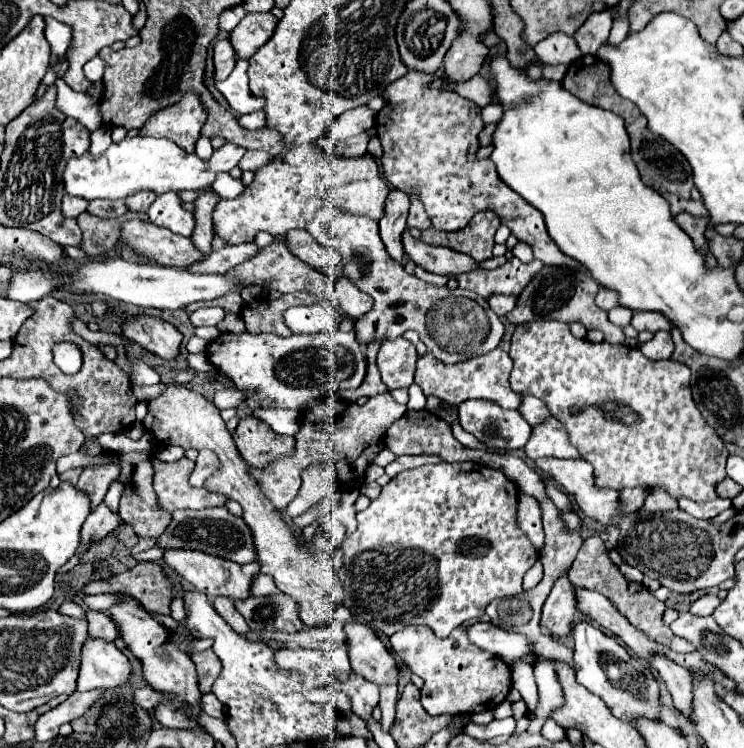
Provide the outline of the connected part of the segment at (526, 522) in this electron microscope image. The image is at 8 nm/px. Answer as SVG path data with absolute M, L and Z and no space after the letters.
M521 494L519 498L519 526L527 534L527 538L541 550L543 548L543 526L539 502L535 498Z

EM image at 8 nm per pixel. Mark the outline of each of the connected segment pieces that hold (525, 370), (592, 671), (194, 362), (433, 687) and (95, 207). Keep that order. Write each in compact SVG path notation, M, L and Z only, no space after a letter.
M527 322L515 328L509 356L513 370L509 384L515 392L531 394L547 402L551 414L565 424L571 444L595 468L595 482L601 488L665 488L673 498L685 496L695 502L715 500L715 486L725 474L727 448L717 432L699 414L689 388L689 368L677 360L649 360L637 348L625 344L589 342L571 334L565 322Z
M589 622L573 624L573 642L577 682L583 684L591 694L599 696L617 718L629 724L633 724L635 718L661 720L659 682L651 674L647 662L631 658L629 652L613 636L603 634Z
M190 353L187 357L187 362L190 368L196 370L197 372L209 372L214 370L214 366L207 359L205 353Z
M407 626L389 640L395 654L413 670L413 674L425 680L421 704L431 716L493 710L511 690L511 666L507 666L501 658L479 650L467 638L467 626L459 626L447 638L437 638L429 626Z
M95 200L95 202L89 202L89 208L87 208L89 214L95 214L99 218L119 218L123 216L127 210L127 204L125 200L119 200L119 202L103 202L103 200Z

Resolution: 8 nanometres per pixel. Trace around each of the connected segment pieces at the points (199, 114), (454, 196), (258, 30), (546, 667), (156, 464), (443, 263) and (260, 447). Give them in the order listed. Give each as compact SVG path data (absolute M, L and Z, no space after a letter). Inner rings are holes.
M185 94L181 102L159 110L141 128L141 136L169 138L187 152L195 150L195 142L201 136L201 128L207 114L197 94Z
M439 68L435 74L409 70L403 78L399 78L399 82L387 86L383 92L385 106L377 114L375 130L383 146L381 164L385 164L385 178L393 188L399 190L401 182L413 184L413 192L419 194L433 228L437 230L461 230L477 212L493 210L501 218L501 224L505 224L519 242L529 244L535 258L543 264L571 268L579 266L555 246L547 234L543 214L539 214L539 210L535 210L529 202L523 202L523 198L519 198L519 194L515 194L497 176L495 164L491 160L477 160L477 136L485 128L481 108L457 92L429 86L433 80L443 78L443 74L443 68ZM401 154L405 156L401 158ZM461 154L467 154L467 158Z
M271 12L245 14L245 18L231 32L231 44L235 48L237 60L249 60L275 32L277 18Z
M537 660L535 662L535 682L539 688L539 702L535 708L535 718L529 726L531 732L539 732L551 712L563 706L563 690L559 676L555 672L555 660Z
M151 458L153 464L153 488L157 494L157 506L167 512L175 512L181 508L215 508L225 506L229 498L223 494L209 492L207 488L193 488L189 484L189 476L195 468L191 460L177 460L177 462L161 462Z
M405 228L405 232L403 232L403 246L405 246L405 252L409 254L409 258L417 266L421 266L433 274L449 276L449 274L463 274L463 272L477 268L477 264L471 256L459 254L455 250L447 250L445 246L427 246L425 242L419 242L417 238L413 238L409 234L409 228Z
M241 418L233 440L249 466L269 466L275 458L283 458L283 454L295 450L293 436L277 436L257 418Z

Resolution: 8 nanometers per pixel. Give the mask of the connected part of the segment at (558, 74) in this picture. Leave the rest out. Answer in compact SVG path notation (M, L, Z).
M543 64L543 78L545 80L561 80L563 74L567 72L567 66L549 66L549 64Z

